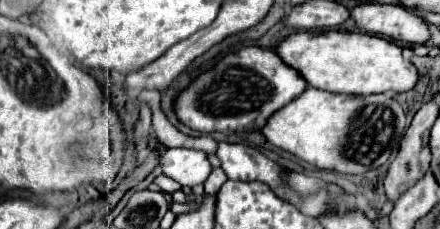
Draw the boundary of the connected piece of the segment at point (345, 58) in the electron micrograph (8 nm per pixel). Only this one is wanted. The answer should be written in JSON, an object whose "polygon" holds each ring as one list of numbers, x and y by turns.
{"polygon":[[294,32,286,36,274,50,284,64,294,68,308,86,336,94,382,94,406,92,414,88,418,72,410,60,402,56,402,48,364,32]]}

